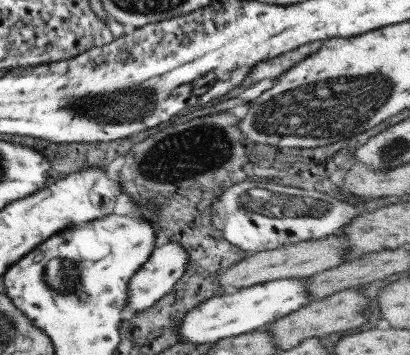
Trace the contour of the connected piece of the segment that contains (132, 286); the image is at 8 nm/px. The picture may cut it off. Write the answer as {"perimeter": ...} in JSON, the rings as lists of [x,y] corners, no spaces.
{"perimeter":[[[174,241],[155,247],[148,260],[128,279],[126,307],[135,312],[152,309],[158,299],[172,290],[187,262],[186,251]]]}

